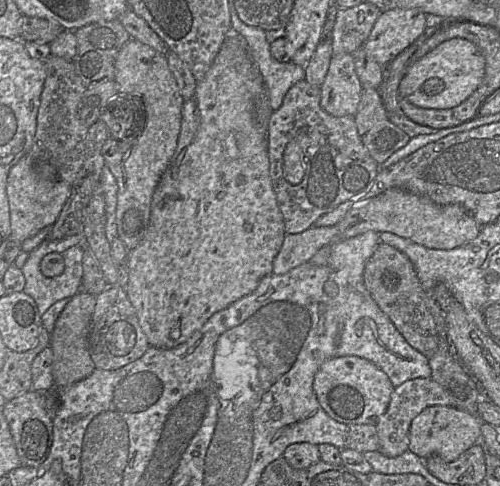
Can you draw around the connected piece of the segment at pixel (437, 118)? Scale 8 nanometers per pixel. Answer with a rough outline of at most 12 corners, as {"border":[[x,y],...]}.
{"border":[[399,95],[402,112],[435,130],[461,124],[452,109],[421,108]]}

